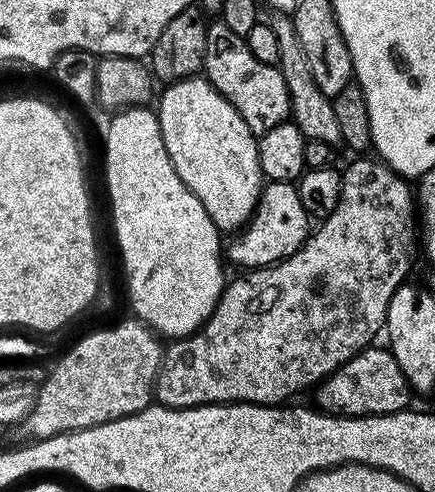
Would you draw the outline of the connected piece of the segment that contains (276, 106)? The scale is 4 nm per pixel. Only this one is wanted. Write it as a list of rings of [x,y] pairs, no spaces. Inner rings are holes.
[[[220,20],[209,22],[207,28],[207,48],[203,52],[203,77],[243,116],[243,124],[255,136],[271,132],[279,124],[290,121],[291,96],[287,90],[287,80],[278,65],[263,64],[255,60],[251,48],[247,48],[244,38],[240,38],[227,24]]]

